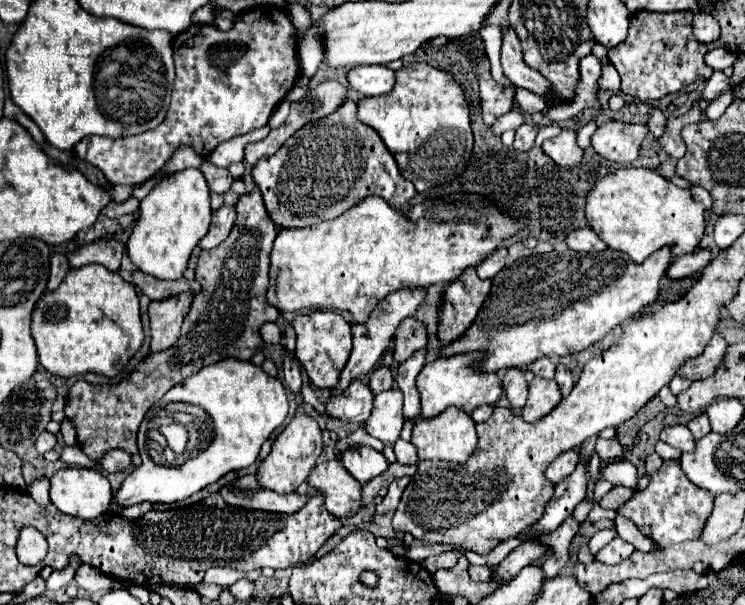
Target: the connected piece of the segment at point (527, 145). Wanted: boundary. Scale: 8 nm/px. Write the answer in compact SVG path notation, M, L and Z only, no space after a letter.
M522 124L516 130L516 140L514 140L514 148L518 152L528 152L534 146L534 138L536 138L538 128L534 124Z

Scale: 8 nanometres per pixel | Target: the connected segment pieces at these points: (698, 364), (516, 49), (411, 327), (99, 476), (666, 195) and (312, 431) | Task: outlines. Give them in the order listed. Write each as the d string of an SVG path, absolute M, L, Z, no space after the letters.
M714 334L712 340L708 342L704 354L700 354L698 358L694 360L688 360L680 370L678 374L690 378L690 380L702 380L702 378L708 378L716 372L716 368L722 364L724 356L726 356L726 340L720 336L720 334Z
M506 26L502 32L502 70L512 84L542 96L548 104L560 104L560 100L550 94L550 84L544 80L544 76L524 64L520 40L510 26Z
M414 316L404 318L394 336L394 358L408 360L416 350L424 348L428 342L426 324Z
M62 468L58 470L52 478L50 478L50 500L52 504L68 516L76 516L82 520L92 520L100 514L106 514L112 502L112 486L108 482L108 478L100 472L100 470L92 470L92 468Z
M620 168L606 176L602 176L592 190L586 196L586 220L592 226L592 230L614 250L626 252L636 264L646 260L652 252L660 250L662 246L672 246L674 256L676 254L688 254L700 244L704 234L704 206L700 202L694 202L688 190L682 190L674 186L664 176L656 174L654 170L646 168Z
M296 396L298 410L292 422L282 430L282 434L274 440L270 454L262 460L258 468L258 484L266 490L278 492L278 494L292 494L310 474L310 470L316 466L318 456L322 454L322 430L314 418L310 418L302 408L302 396Z

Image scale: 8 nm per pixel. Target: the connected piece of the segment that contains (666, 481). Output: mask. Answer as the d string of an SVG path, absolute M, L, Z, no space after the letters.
M664 460L660 470L650 476L650 484L644 490L636 490L634 496L624 504L624 508L618 510L618 514L634 520L644 536L652 538L662 548L668 548L690 538L700 538L700 532L704 530L708 516L712 514L712 504L714 496L710 492L704 492L704 488L696 488L684 476L680 460Z

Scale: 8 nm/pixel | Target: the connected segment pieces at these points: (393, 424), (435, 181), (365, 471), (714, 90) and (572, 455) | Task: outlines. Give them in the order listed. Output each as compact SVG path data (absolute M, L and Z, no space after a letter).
M398 388L376 394L372 414L364 422L368 434L376 436L378 440L382 440L388 446L392 446L398 440L402 424L404 424L402 398L404 398L404 394Z
M416 62L416 64L400 68L396 72L396 84L392 92L358 100L358 118L380 134L382 142L386 144L390 154L396 158L402 176L406 180L412 180L418 192L424 192L428 188L436 188L454 180L456 176L464 172L472 156L474 136L472 136L472 126L470 126L470 108L464 98L464 92L454 82L452 74L438 70L426 62Z
M362 446L358 450L346 450L342 454L342 462L346 470L360 482L366 484L368 480L380 476L390 464L382 452L376 452L370 446Z
M714 72L706 84L706 88L702 90L702 98L704 100L714 100L720 92L724 92L728 88L728 76L724 72Z
M568 450L568 452L560 454L560 456L546 468L544 476L546 476L546 480L550 480L552 484L558 484L560 480L564 480L566 476L570 476L570 474L574 472L576 464L578 464L578 454L576 454L574 450Z

